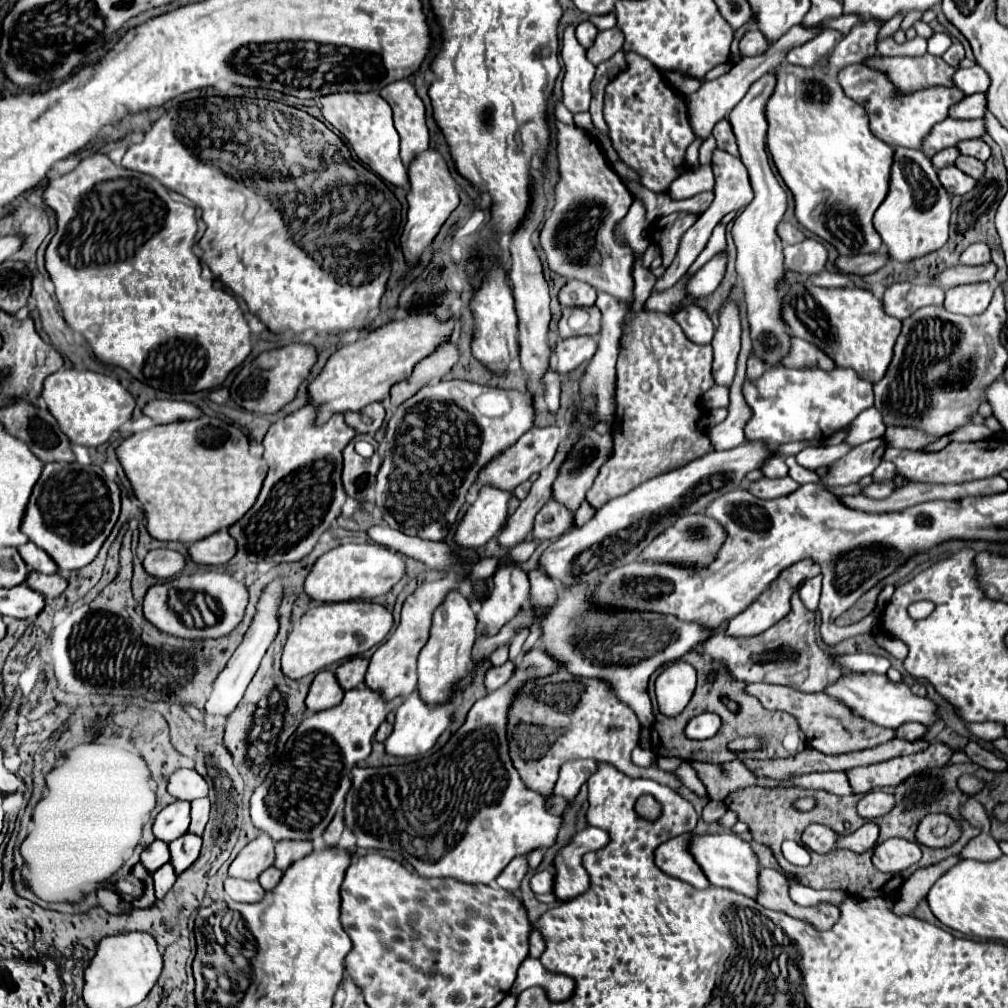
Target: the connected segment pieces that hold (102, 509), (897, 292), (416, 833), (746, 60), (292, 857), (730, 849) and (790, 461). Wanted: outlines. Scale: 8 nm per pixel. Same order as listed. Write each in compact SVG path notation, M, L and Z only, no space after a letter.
M46 463L38 483L32 489L22 531L32 543L44 549L62 571L74 571L90 565L120 515L120 487L106 481L98 465Z
M896 283L890 285L884 293L884 311L892 317L906 319L910 313L926 305L942 305L944 289L938 285L914 285L914 283Z
M536 647L522 657L522 663L518 659L516 667L514 677L504 687L488 693L472 705L464 725L440 751L402 765L354 767L352 789L346 795L344 821L356 833L358 847L396 851L422 877L454 877L464 883L490 885L514 857L528 855L534 849L548 849L556 843L564 821L563 814L546 813L542 795L526 789L518 771L510 763L506 747L506 711L510 699L524 681L554 673L558 663Z
M840 15L838 19L826 19L826 23L820 23L818 27L802 27L802 25L796 25L792 27L786 35L782 35L776 43L772 43L772 47L768 47L768 51L764 55L758 55L758 57L742 57L742 61L738 65L734 65L726 75L714 79L714 81L706 81L702 83L702 87L694 92L686 101L688 101L688 115L690 115L690 123L692 123L692 129L698 137L708 137L714 129L714 123L718 123L720 119L724 119L734 107L736 103L746 95L748 87L760 79L766 71L772 71L776 69L780 63L784 63L786 59L786 53L792 49L792 47L798 47L802 43L808 43L814 35L818 35L818 31L822 31L822 27L834 27L836 31L842 31L842 35L848 35L850 29L858 23L858 15Z
M276 841L276 859L274 859L274 867L278 867L280 871L284 871L290 863L294 863L296 859L306 857L312 851L312 843L310 841Z
M720 833L720 835L694 835L688 845L690 855L702 867L706 879L714 887L726 887L746 897L756 897L758 893L758 861L754 851L746 841L742 841L734 833Z
M788 456L785 463L789 468L788 475L796 482L800 483L800 485L820 482L818 474L815 471L800 467L795 460L795 456Z

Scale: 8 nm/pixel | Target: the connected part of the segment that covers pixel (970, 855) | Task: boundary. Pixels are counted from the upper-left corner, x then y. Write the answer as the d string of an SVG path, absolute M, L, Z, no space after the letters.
M982 831L978 837L974 837L958 855L960 859L976 859L976 861L992 861L1002 855L998 843L988 835L988 831Z

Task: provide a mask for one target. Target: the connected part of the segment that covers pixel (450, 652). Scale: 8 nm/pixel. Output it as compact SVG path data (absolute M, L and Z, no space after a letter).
M448 591L442 605L432 615L430 639L420 651L418 657L418 691L428 705L444 703L452 697L454 683L466 675L466 667L470 663L470 653L476 641L476 615L470 609L468 599L458 591Z

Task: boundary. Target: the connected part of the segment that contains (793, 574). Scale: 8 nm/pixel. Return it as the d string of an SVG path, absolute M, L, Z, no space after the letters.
M802 559L794 565L790 565L788 569L784 569L780 573L780 577L776 581L772 581L772 585L746 609L742 611L740 615L736 615L730 623L728 623L728 629L726 633L728 635L734 635L734 637L752 637L752 635L760 635L764 633L768 627L772 627L776 621L780 621L782 617L786 617L790 613L790 597L794 595L794 591L806 581L806 579L812 579L820 573L820 567L814 565L810 559Z

